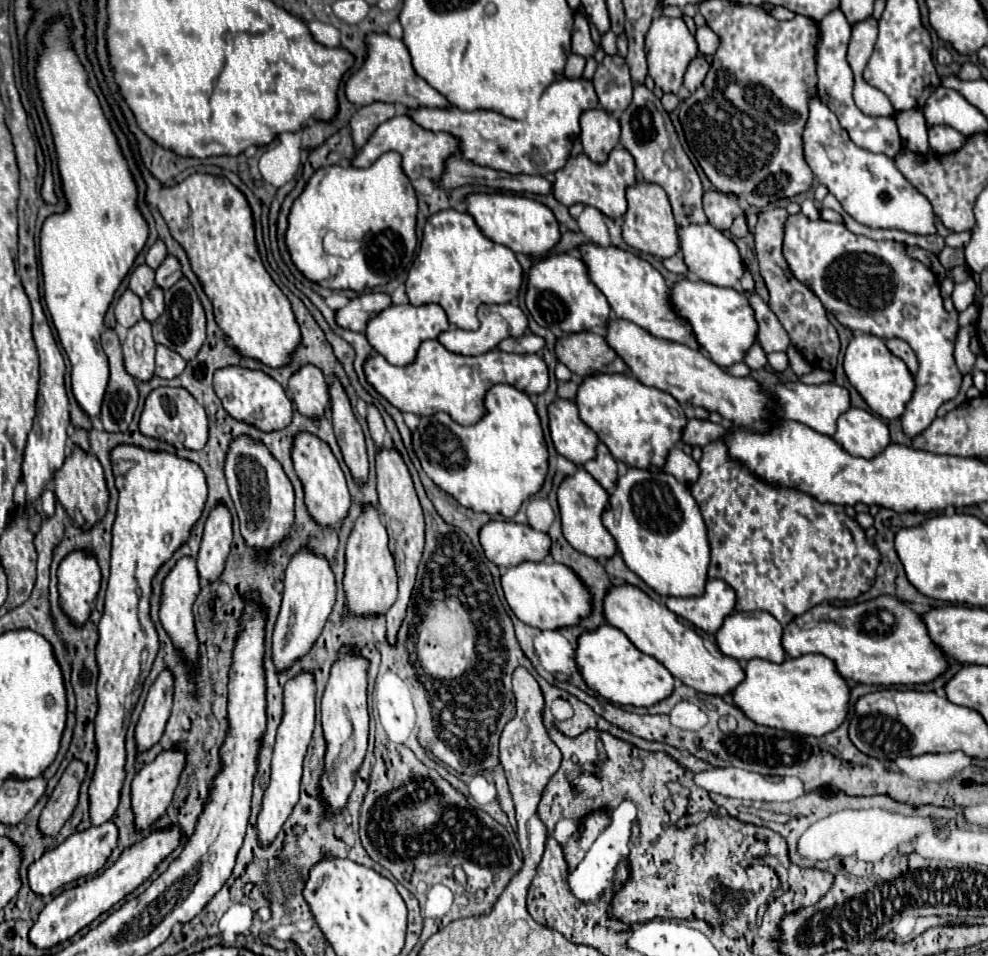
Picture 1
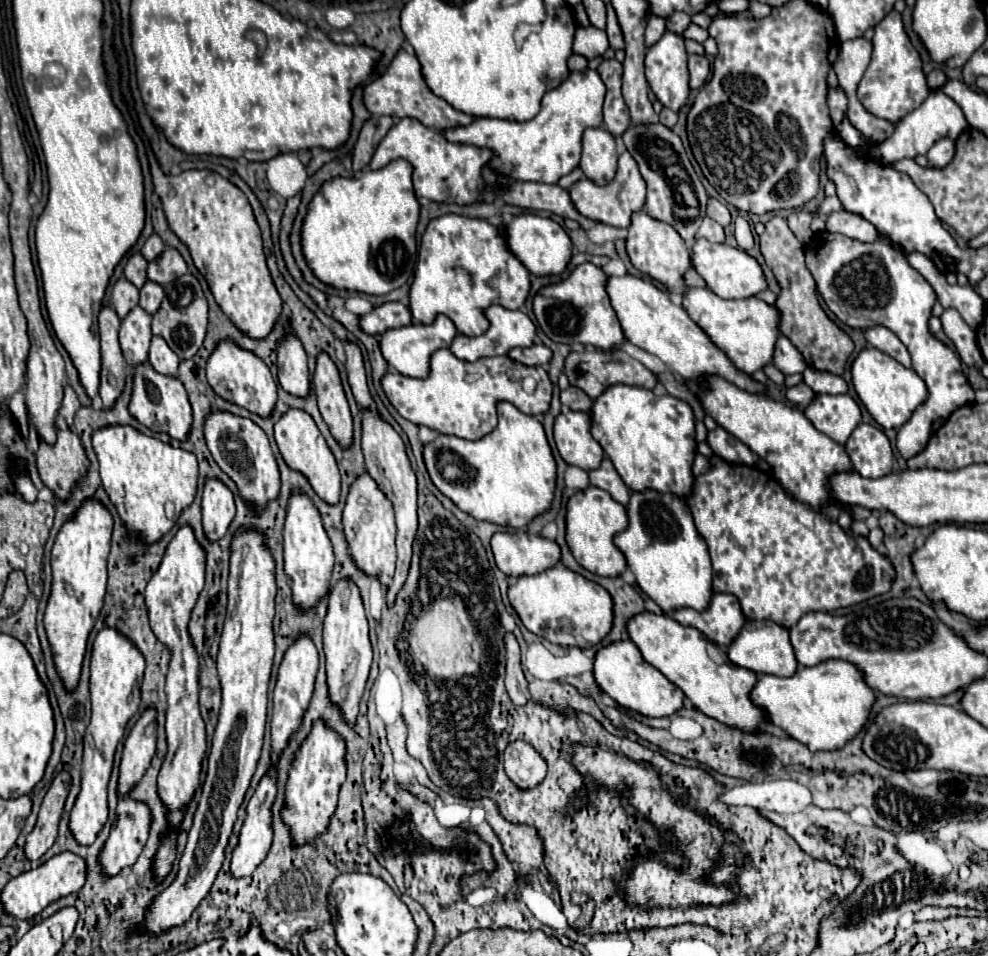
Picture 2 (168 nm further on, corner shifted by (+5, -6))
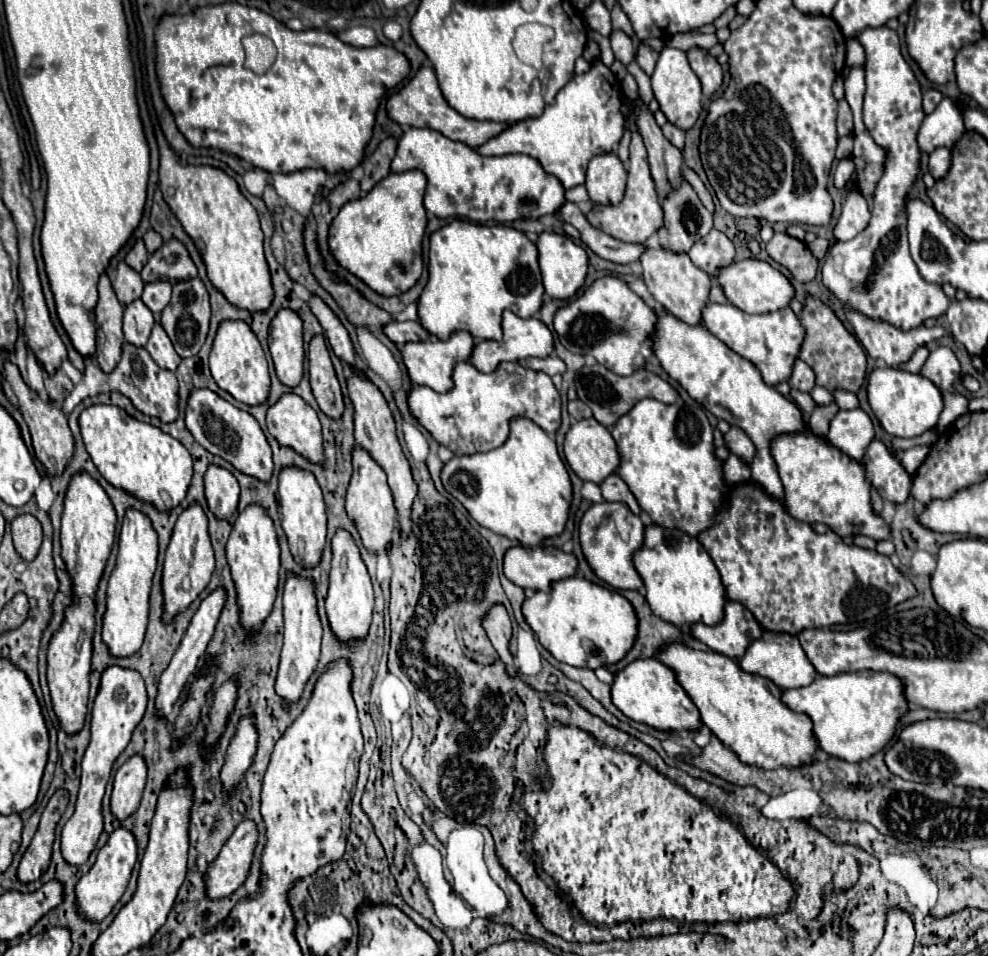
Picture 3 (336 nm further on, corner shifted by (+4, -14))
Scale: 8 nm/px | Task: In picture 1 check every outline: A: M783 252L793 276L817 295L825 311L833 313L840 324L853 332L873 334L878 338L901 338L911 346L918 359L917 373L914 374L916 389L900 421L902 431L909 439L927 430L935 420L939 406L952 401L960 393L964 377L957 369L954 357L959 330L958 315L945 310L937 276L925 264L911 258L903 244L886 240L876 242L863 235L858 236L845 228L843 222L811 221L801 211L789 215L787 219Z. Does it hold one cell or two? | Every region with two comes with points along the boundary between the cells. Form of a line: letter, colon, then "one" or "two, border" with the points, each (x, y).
A: one

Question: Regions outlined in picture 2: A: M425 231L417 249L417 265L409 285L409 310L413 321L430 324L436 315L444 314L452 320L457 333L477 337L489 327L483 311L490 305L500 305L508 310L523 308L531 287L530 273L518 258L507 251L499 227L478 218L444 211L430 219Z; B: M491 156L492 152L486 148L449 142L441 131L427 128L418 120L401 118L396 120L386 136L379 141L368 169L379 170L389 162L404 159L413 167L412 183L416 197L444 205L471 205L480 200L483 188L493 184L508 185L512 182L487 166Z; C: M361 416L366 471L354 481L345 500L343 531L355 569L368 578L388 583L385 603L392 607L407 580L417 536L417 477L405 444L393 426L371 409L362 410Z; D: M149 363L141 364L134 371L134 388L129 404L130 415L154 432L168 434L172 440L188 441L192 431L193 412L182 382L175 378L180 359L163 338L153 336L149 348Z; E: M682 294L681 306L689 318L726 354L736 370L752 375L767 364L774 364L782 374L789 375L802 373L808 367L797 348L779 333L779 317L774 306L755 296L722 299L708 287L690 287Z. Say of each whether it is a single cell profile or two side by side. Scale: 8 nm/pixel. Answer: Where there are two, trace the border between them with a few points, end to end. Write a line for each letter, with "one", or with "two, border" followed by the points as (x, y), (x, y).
A: one
B: one
C: two, border (365, 473), (390, 503), (396, 526), (394, 536), (396, 549), (394, 573), (387, 582)
D: two, border (149, 362), (155, 371), (174, 377)
E: two, border (779, 333), (774, 342), (771, 363)

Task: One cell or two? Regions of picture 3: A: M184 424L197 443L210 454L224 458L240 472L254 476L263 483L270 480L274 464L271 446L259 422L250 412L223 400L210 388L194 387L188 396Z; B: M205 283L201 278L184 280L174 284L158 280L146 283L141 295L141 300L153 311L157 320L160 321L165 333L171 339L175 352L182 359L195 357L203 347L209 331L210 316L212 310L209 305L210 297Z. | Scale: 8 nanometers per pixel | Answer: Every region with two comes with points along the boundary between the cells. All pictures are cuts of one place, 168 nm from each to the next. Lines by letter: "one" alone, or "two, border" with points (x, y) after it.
A: one
B: two, border (173, 284), (169, 300), (157, 318)

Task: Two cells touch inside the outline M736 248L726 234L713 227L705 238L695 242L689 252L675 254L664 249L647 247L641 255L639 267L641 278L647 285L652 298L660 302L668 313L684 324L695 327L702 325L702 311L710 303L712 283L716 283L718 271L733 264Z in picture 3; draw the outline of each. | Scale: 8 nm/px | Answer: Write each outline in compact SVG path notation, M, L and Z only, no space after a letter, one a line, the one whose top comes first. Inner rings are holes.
M713 227L707 236L695 242L686 254L692 264L707 272L707 275L712 277L712 283L716 283L718 271L733 264L736 248L726 234Z
M647 247L641 255L639 267L641 278L647 285L652 298L660 302L668 313L681 320L684 324L695 327L702 325L702 311L710 303L709 296L712 288L712 277L707 272L692 264L686 253L675 254L664 249Z

